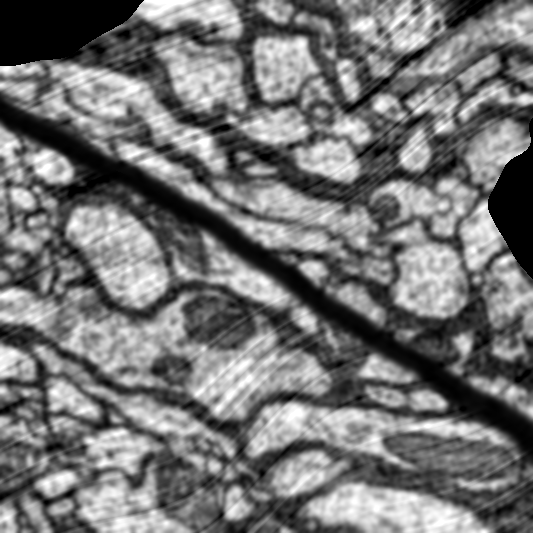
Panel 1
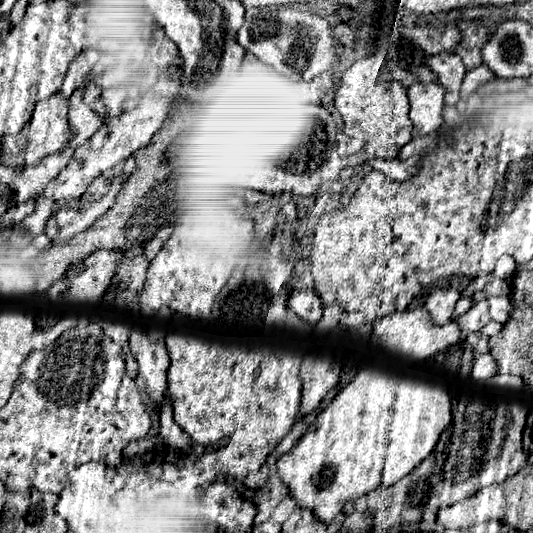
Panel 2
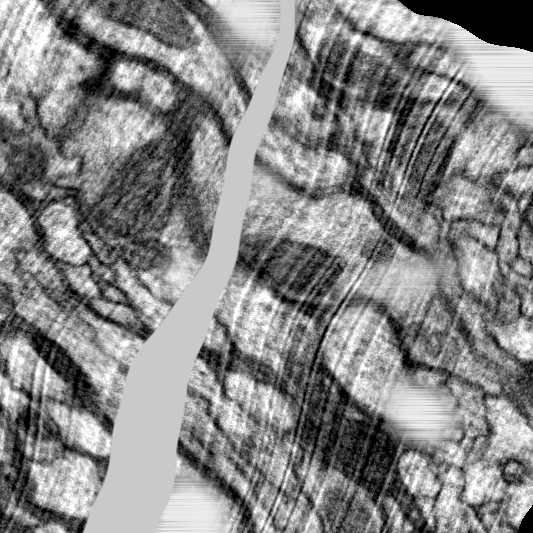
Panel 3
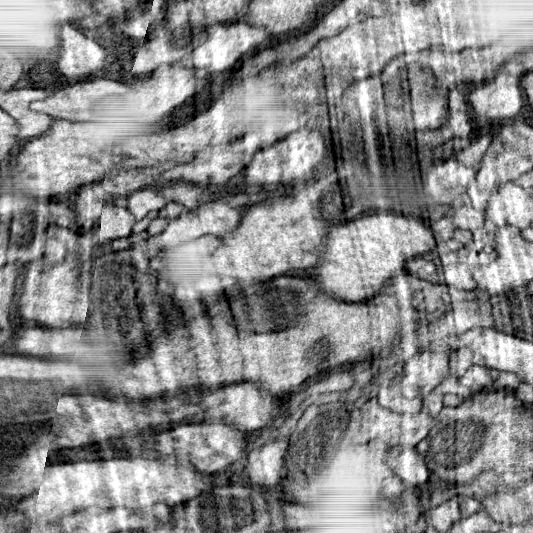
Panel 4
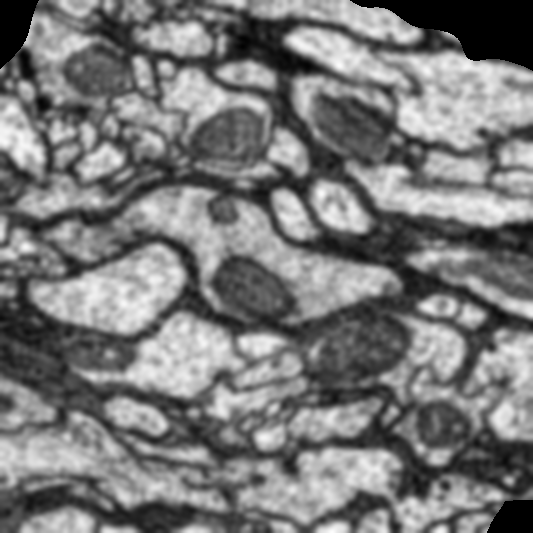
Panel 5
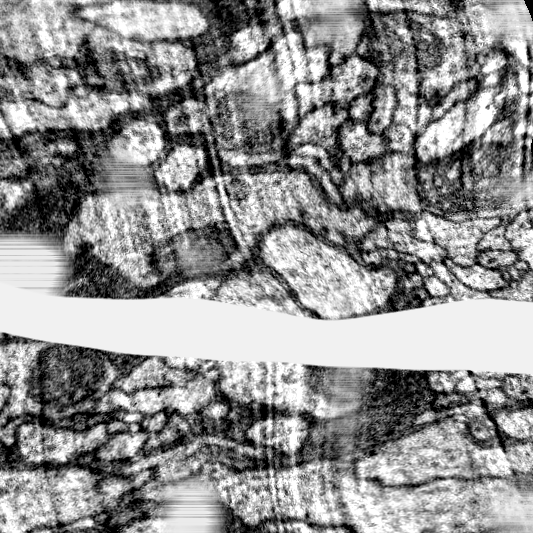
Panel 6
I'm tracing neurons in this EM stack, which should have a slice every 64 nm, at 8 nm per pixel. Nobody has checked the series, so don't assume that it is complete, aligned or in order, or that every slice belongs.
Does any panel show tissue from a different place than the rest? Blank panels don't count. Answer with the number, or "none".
2

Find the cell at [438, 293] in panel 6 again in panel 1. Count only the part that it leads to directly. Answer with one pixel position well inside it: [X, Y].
[21, 196]

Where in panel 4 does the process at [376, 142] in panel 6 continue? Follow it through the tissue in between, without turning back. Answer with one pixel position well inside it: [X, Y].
[422, 373]

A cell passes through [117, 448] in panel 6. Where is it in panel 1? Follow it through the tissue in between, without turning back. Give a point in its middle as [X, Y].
[313, 270]

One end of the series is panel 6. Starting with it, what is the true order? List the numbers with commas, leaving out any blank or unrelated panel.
6, 5, 4, 3, 1

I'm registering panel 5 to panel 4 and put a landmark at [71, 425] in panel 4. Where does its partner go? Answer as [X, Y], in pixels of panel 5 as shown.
[457, 258]

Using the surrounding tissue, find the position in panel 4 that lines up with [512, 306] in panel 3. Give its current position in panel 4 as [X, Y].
[460, 366]

